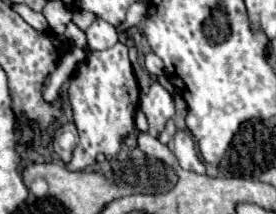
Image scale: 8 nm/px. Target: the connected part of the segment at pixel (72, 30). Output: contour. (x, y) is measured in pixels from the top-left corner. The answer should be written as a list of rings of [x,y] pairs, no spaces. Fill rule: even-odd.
[[[69,23],[69,25],[67,25],[65,37],[67,37],[67,41],[69,41],[73,47],[79,47],[79,49],[87,49],[87,47],[89,47],[85,33],[83,33],[75,23]]]

